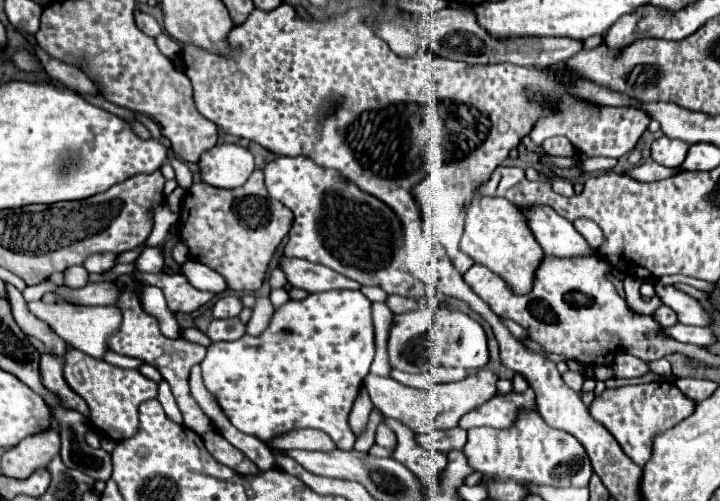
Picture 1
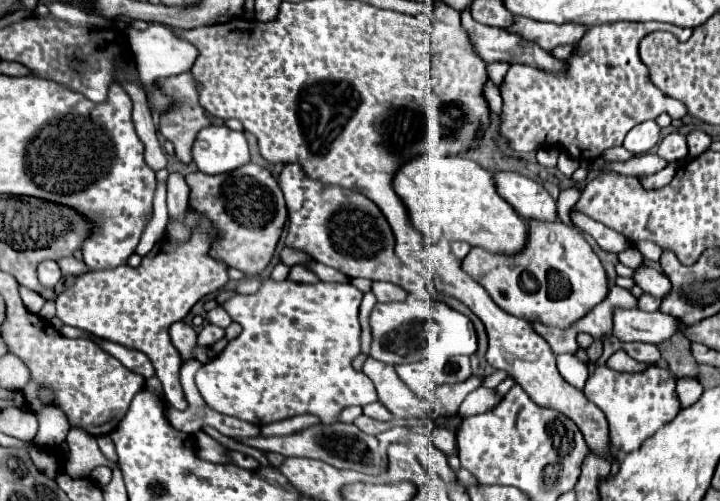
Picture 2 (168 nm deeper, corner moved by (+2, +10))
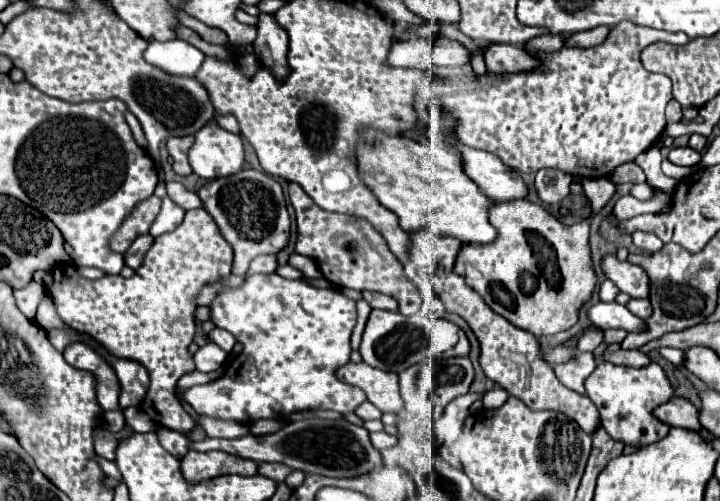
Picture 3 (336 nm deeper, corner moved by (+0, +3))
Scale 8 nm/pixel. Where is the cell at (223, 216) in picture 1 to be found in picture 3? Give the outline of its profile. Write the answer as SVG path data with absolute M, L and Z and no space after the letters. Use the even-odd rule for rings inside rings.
M247 168L227 178L215 178L203 184L197 192L203 208L217 222L223 238L233 246L233 274L245 276L253 258L261 254L277 254L289 242L289 214L283 190L277 180L265 172Z

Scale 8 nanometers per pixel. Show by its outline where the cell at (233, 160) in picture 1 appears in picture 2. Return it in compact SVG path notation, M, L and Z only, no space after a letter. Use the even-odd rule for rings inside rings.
M211 125L201 129L191 153L199 171L207 175L219 175L249 163L249 147L245 135L225 125Z

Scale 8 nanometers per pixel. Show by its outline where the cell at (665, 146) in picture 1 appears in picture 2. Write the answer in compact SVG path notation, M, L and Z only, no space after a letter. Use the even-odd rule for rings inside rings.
M671 133L667 135L659 145L657 145L657 153L659 157L667 159L667 161L679 161L687 157L687 143L685 143L685 135L681 133Z

